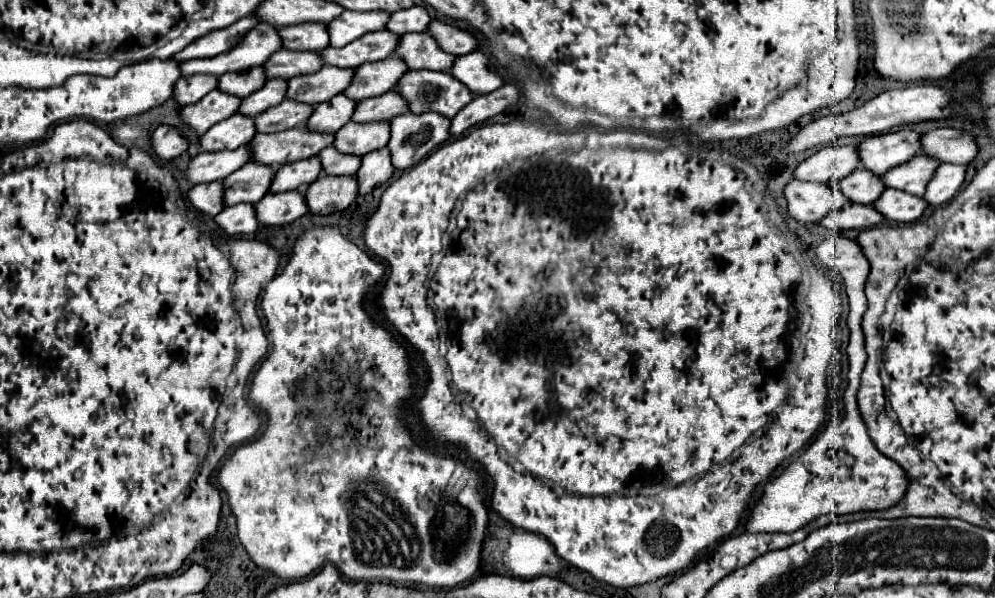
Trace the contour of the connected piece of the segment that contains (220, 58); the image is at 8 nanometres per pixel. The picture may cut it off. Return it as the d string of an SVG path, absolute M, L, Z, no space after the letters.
M259 23L251 29L237 47L213 57L213 59L191 59L181 63L183 75L209 73L223 75L227 71L245 71L249 67L265 63L269 55L281 49L281 37L277 35L277 27L269 27L269 23Z

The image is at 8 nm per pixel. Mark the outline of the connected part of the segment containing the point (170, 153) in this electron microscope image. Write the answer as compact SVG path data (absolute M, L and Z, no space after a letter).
M159 125L153 131L153 149L161 159L173 159L185 153L189 147L189 141L181 135L179 129L169 125Z

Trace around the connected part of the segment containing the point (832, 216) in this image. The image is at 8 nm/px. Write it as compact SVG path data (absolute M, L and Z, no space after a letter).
M853 203L847 205L841 211L833 211L829 213L821 223L831 229L831 231L841 231L841 229L867 229L867 227L875 227L881 225L885 221L885 217L875 209L875 207L861 207L861 203Z

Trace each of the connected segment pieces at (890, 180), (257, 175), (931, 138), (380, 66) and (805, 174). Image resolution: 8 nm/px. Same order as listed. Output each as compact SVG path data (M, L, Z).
M915 155L909 163L889 169L883 175L883 183L885 187L895 187L911 195L923 197L925 187L933 179L931 175L935 175L939 165L941 163L937 163L937 159L925 159L925 155Z
M247 163L225 179L225 205L259 203L269 193L275 169L263 163Z
M933 129L921 137L923 151L927 155L937 157L943 163L971 163L977 153L979 145L975 141L975 135L961 129Z
M395 55L385 61L365 63L357 67L353 83L345 89L345 95L355 101L383 95L397 85L397 79L401 79L405 71L409 71L409 67L405 67L405 63L401 63Z
M829 145L813 153L795 169L795 179L835 183L847 177L855 167L859 167L861 157L857 157L855 145Z

